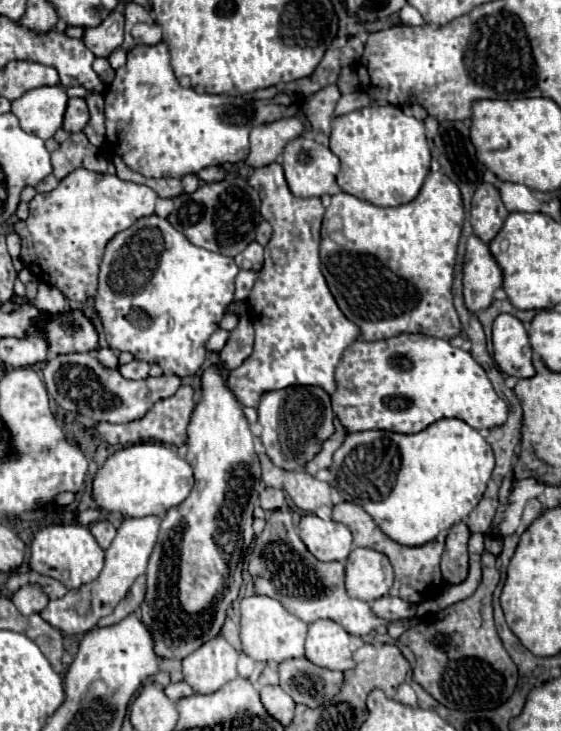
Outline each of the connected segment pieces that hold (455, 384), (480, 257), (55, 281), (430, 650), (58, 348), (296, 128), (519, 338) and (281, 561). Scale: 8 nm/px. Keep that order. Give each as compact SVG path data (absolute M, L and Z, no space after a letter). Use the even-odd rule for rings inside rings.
M403 333L391 339L379 339L375 343L357 339L345 349L335 371L335 381L337 391L331 395L333 413L349 433L381 429L411 435L423 431L443 417L461 419L473 429L493 429L503 425L507 419L507 403L493 391L485 369L473 359L473 355L469 351L453 347L445 339L429 335Z
M469 235L467 253L463 263L463 299L465 307L473 313L491 305L495 289L503 283L503 273L495 263L489 247L477 237Z
M79 167L71 171L65 179L61 179L53 191L37 193L29 201L29 217L25 221L15 223L15 233L21 237L19 257L23 261L23 267L27 267L41 283L57 287L67 299L85 301L97 293L95 289L97 289L99 265L109 239L115 233L131 227L137 219L151 215L155 201L157 193L147 185L137 185L131 181L123 181L117 175L95 173Z
M483 553L483 581L479 589L469 599L421 619L415 627L409 627L399 637L399 641L407 645L415 655L413 681L419 683L447 709L495 709L513 695L517 685L517 667L511 661L509 653L503 649L503 643L499 641L493 625L491 597L499 583L495 561L495 555Z
M69 311L43 321L43 329L51 347L51 355L87 353L99 343L93 323L81 311Z
M287 117L273 123L263 123L251 131L251 151L245 159L251 167L263 167L281 155L283 147L303 133L305 125L299 117Z
M499 315L493 321L493 359L501 373L523 379L533 377L531 345L523 323L513 315Z
M273 511L267 517L267 525L261 535L253 539L253 551L249 549L249 567L247 571L253 577L253 591L257 595L267 595L279 599L291 615L313 623L317 619L331 619L339 623L347 633L365 637L371 629L385 623L375 617L371 607L365 601L351 599L345 591L345 567L339 561L321 563L317 561L307 547L303 545L297 529L293 527L291 515L287 511Z

